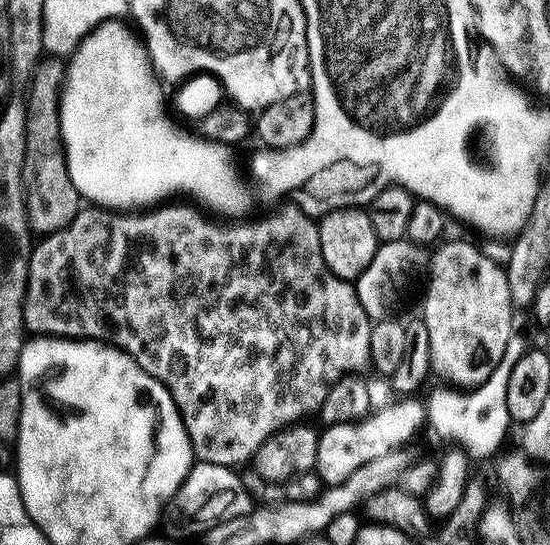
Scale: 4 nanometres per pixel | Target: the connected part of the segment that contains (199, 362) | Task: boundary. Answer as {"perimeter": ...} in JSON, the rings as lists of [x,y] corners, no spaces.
{"perimeter":[[[165,203],[160,207],[154,208],[152,211],[114,211],[104,207],[83,207],[75,215],[75,219],[67,226],[59,231],[42,236],[41,241],[32,246],[29,254],[29,274],[27,275],[27,291],[25,292],[25,327],[30,334],[33,335],[54,335],[56,337],[72,337],[74,339],[96,339],[106,342],[110,345],[117,346],[118,349],[124,349],[129,356],[135,359],[135,363],[139,363],[139,367],[143,367],[143,371],[147,371],[153,376],[156,381],[162,381],[167,387],[167,391],[171,395],[171,399],[175,403],[175,407],[181,413],[181,418],[185,424],[185,430],[189,436],[189,442],[193,448],[194,458],[198,462],[206,461],[207,463],[215,463],[216,465],[228,465],[230,467],[238,467],[244,463],[252,462],[255,451],[259,451],[259,447],[265,442],[268,437],[287,430],[290,427],[304,422],[309,419],[309,416],[320,414],[321,404],[323,399],[327,399],[329,388],[336,381],[350,375],[361,375],[366,368],[370,368],[371,362],[369,359],[369,348],[371,347],[371,327],[373,321],[367,315],[367,311],[363,311],[363,303],[359,303],[359,295],[357,294],[357,286],[352,281],[345,281],[339,275],[335,275],[331,271],[331,267],[327,267],[327,263],[323,259],[323,247],[319,247],[319,231],[317,230],[318,222],[314,218],[308,217],[302,209],[296,207],[281,207],[289,209],[281,209],[278,213],[273,213],[270,217],[263,221],[253,221],[250,225],[237,225],[241,223],[221,223],[225,225],[212,225],[203,216],[200,208],[194,207],[189,203]]]}

